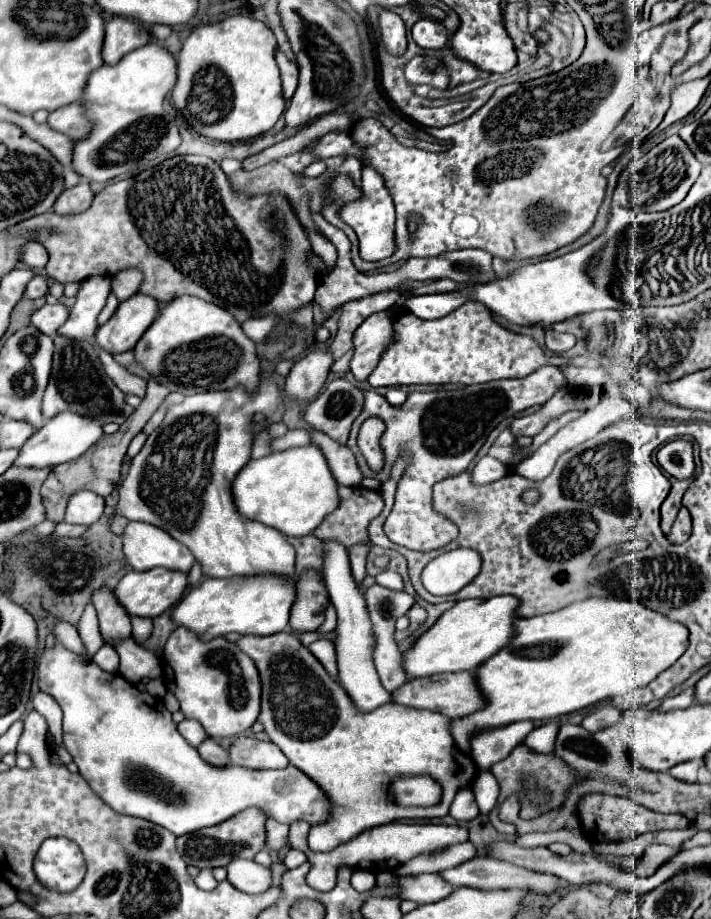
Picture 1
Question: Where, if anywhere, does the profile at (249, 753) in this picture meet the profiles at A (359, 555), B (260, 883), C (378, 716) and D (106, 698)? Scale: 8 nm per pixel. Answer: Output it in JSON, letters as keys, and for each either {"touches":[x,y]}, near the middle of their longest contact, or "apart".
{"A":"apart","B":"apart","C":{"touches":[279,748]},"D":{"touches":[260,768]}}

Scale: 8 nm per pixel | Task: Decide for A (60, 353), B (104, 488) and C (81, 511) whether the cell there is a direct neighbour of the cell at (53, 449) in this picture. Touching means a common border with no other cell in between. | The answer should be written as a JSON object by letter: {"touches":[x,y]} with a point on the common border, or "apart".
{"A":{"touches":[77,414]},"B":{"touches":[78,456]},"C":"apart"}

